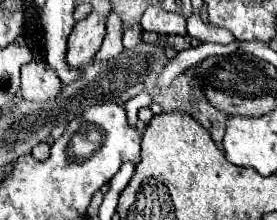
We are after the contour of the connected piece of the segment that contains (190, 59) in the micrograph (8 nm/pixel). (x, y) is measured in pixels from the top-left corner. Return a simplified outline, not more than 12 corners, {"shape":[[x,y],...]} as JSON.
{"shape":[[202,43],[184,49],[166,65],[156,87],[166,91],[174,77],[208,55],[230,55],[238,43]]}

